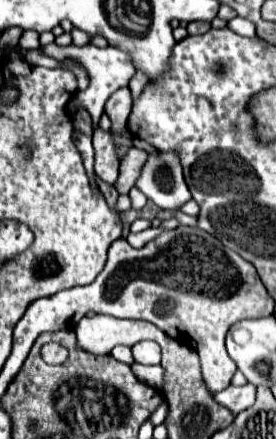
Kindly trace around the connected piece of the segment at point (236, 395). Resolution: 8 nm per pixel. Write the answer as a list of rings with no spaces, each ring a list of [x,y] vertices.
[[[246,384],[246,386],[228,386],[226,390],[214,394],[214,400],[220,406],[228,408],[232,414],[238,414],[254,404],[254,396],[256,388],[252,384]]]

